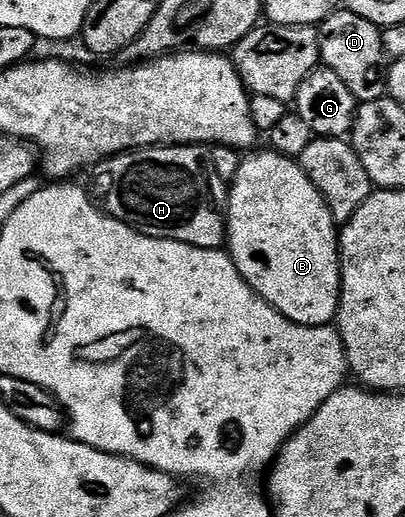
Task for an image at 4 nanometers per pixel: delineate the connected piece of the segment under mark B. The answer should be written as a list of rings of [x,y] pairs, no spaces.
[[[264,147],[261,153],[256,152],[249,152],[241,160],[238,175],[230,182],[230,188],[226,193],[226,252],[238,267],[242,279],[246,279],[248,286],[286,319],[290,319],[299,325],[332,325],[337,320],[340,312],[340,239],[338,223],[332,217],[330,207],[322,199],[318,187],[314,187],[314,183],[310,183],[310,179],[306,175],[306,171],[300,166],[299,160],[285,157],[281,153],[274,153],[268,147]]]

